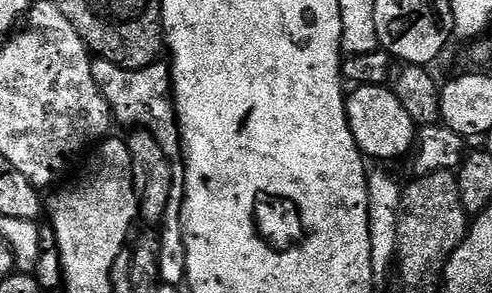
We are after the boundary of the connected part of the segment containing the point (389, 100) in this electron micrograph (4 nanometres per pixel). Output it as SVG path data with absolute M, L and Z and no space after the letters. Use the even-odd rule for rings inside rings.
M356 85L351 91L346 95L347 119L349 128L353 132L353 140L357 140L357 148L363 153L364 159L380 158L383 162L389 161L390 158L406 159L412 153L416 142L417 125L398 100L394 89L386 85Z

